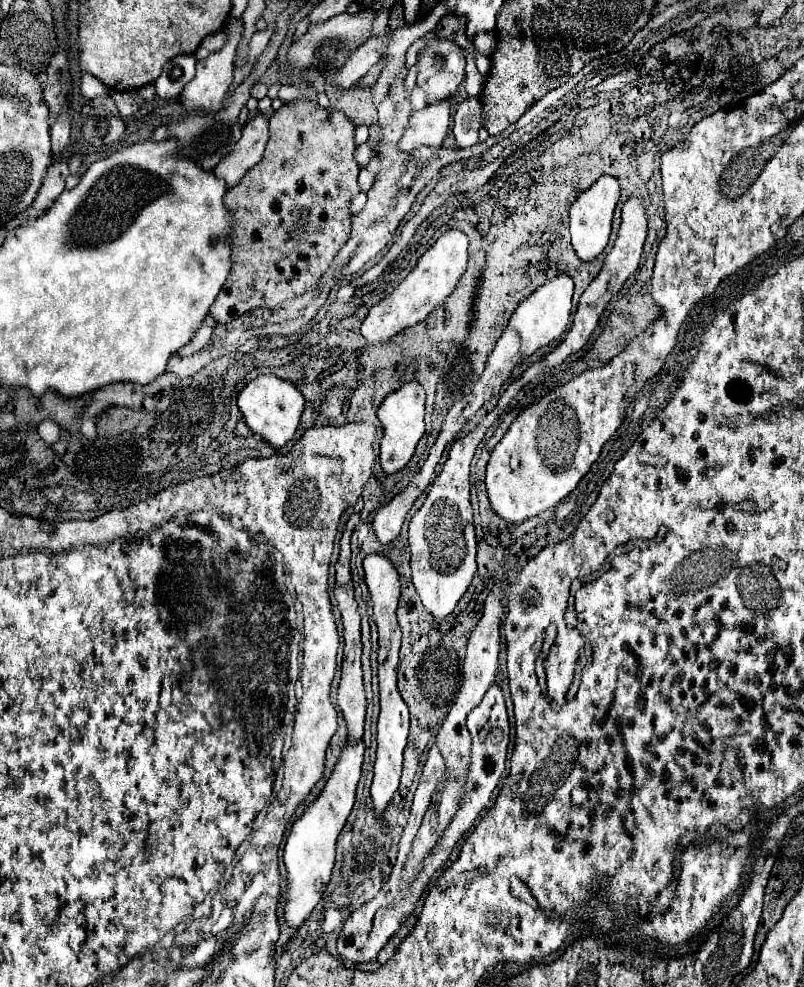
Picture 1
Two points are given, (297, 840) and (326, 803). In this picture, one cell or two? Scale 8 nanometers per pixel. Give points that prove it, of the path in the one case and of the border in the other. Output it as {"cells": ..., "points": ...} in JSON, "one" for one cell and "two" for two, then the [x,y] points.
{"cells":"one","points":[[315,822]]}

